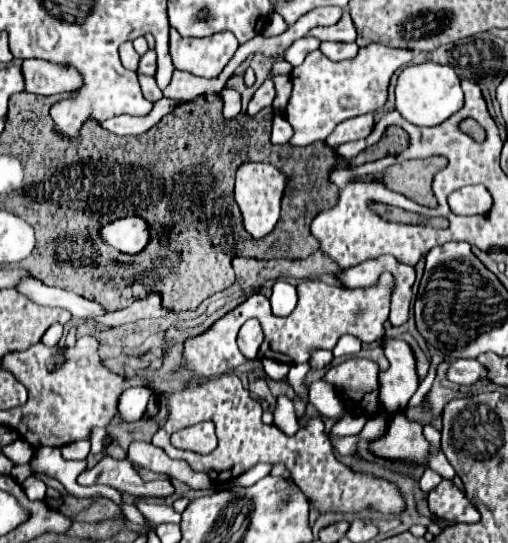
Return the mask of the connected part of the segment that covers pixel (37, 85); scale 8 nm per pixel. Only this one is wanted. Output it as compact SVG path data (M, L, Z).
M23 60L21 72L25 90L33 94L63 94L81 86L81 76L75 68L47 64L45 60Z

